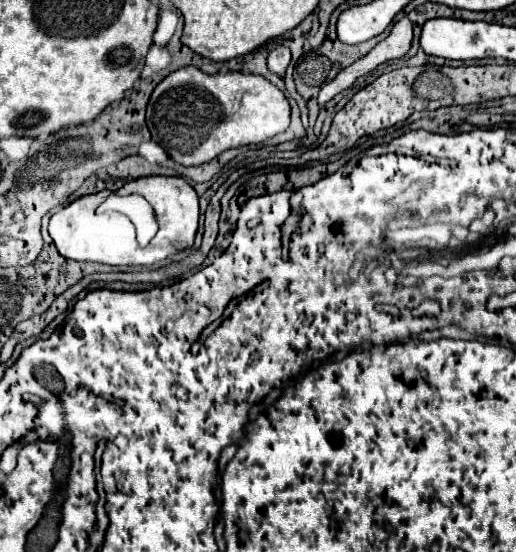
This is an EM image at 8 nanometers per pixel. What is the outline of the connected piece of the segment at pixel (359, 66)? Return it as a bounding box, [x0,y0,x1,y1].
[318,17,414,105]

